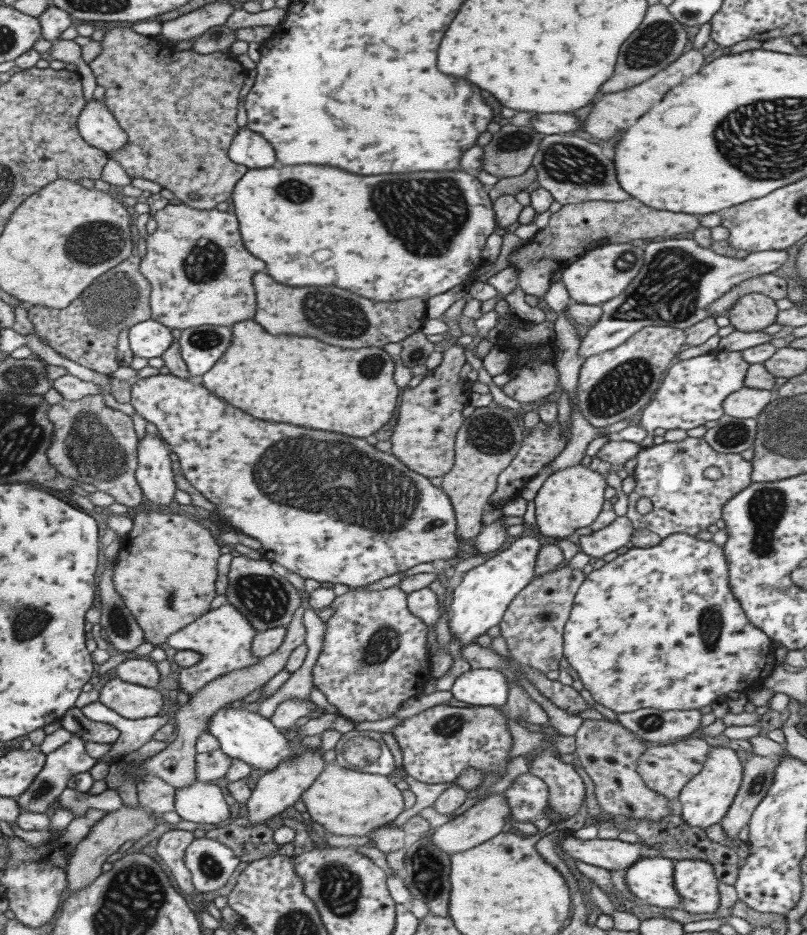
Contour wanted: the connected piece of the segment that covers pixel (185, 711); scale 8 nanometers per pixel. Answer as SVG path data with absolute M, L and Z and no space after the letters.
M301 605L294 610L291 621L285 627L286 632L283 642L277 647L277 650L261 657L257 664L238 668L233 672L226 672L226 674L218 676L215 680L209 680L207 684L203 685L203 688L200 688L193 696L189 696L188 703L176 708L173 725L177 729L175 739L157 754L137 764L137 766L142 768L142 776L149 774L161 778L163 782L166 782L174 789L185 788L188 784L193 784L197 781L194 759L197 752L194 746L197 737L202 733L207 718L219 708L239 703L240 699L246 694L262 686L284 668L289 653L294 648L297 648L299 644L304 643L305 628L303 628L303 620L301 620L304 612L305 608L301 607Z

